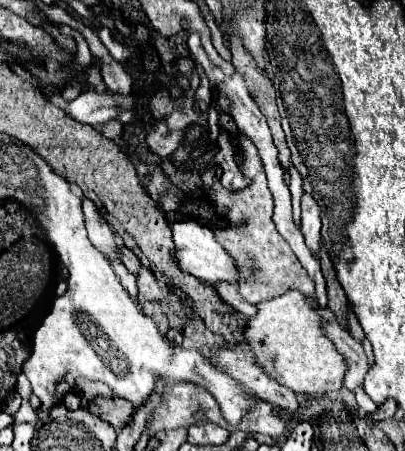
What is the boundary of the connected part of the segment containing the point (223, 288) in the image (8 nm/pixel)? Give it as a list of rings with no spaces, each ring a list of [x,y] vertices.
[[[217,283],[215,289],[217,289],[217,293],[221,295],[221,299],[223,299],[227,305],[231,305],[235,311],[239,311],[239,313],[243,313],[243,315],[247,315],[247,317],[253,317],[253,315],[255,315],[257,305],[247,303],[247,301],[241,297],[239,289],[237,289],[233,283]]]

